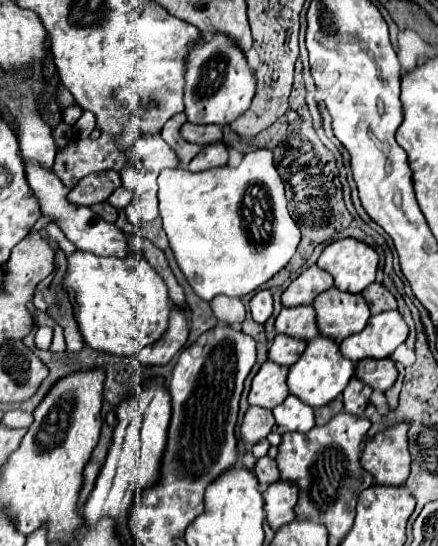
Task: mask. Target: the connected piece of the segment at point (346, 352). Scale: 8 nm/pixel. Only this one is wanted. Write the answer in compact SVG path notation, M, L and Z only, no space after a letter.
M383 311L375 317L369 317L369 323L361 333L347 337L341 343L341 353L353 363L367 357L391 357L391 353L407 339L407 333L409 329L399 311Z

